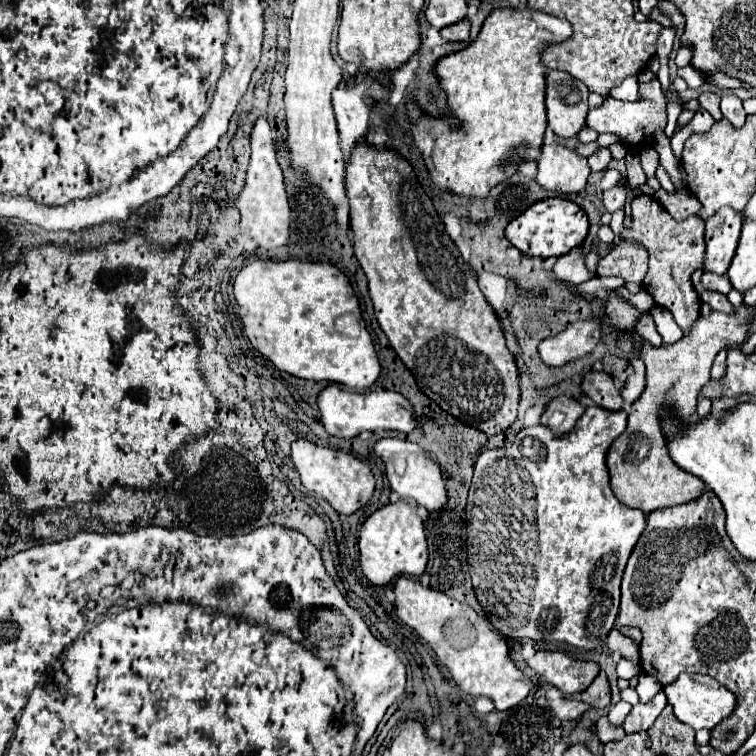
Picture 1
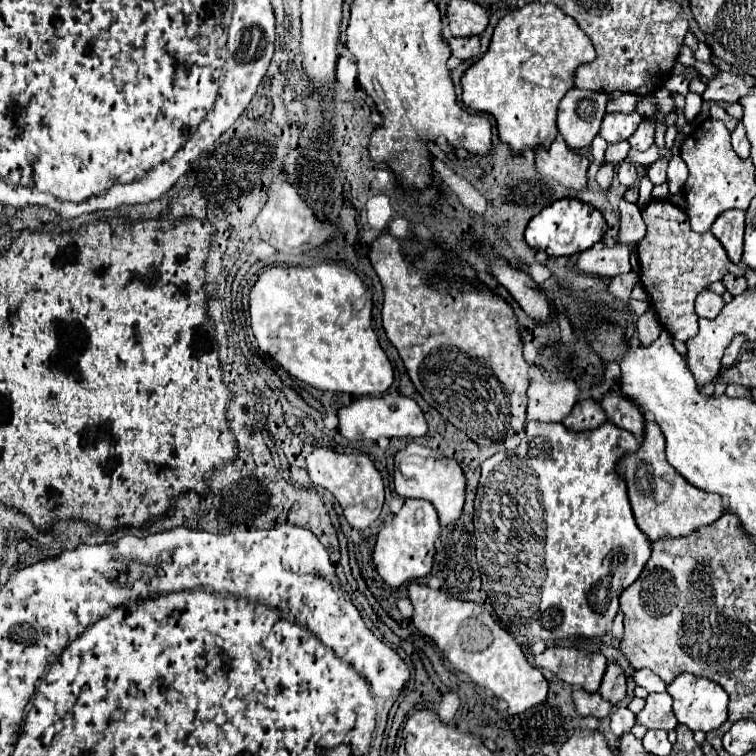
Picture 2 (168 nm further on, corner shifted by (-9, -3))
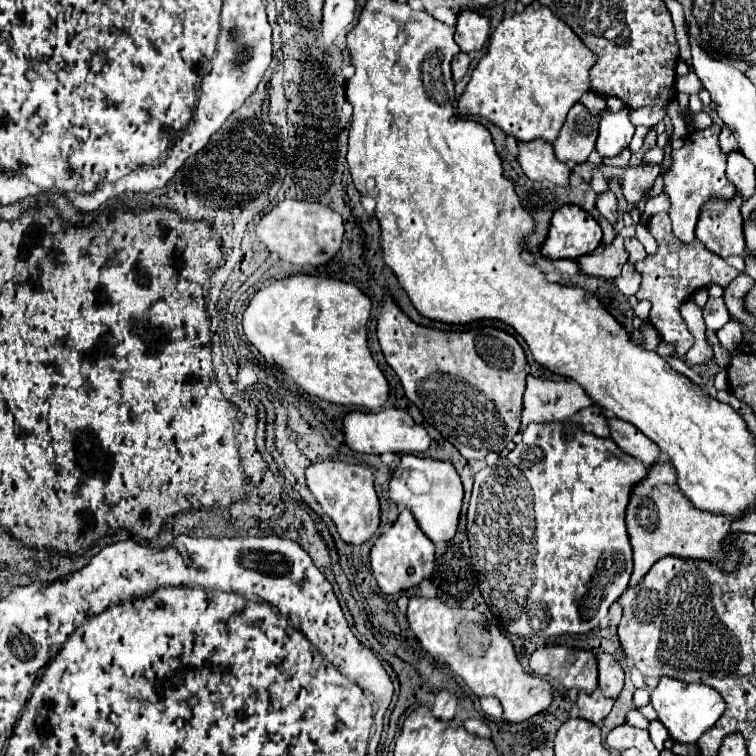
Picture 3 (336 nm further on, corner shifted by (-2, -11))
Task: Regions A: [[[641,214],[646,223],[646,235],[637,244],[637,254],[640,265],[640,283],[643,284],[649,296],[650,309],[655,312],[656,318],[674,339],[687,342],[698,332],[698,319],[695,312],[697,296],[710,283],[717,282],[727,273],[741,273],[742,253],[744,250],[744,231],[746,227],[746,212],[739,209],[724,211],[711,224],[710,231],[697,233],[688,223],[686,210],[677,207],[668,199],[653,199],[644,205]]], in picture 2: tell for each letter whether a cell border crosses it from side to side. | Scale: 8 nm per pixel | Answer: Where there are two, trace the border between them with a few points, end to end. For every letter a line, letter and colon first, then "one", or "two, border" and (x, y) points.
A: two, border (710, 229), (710, 233), (719, 242), (726, 255), (734, 263), (740, 265)

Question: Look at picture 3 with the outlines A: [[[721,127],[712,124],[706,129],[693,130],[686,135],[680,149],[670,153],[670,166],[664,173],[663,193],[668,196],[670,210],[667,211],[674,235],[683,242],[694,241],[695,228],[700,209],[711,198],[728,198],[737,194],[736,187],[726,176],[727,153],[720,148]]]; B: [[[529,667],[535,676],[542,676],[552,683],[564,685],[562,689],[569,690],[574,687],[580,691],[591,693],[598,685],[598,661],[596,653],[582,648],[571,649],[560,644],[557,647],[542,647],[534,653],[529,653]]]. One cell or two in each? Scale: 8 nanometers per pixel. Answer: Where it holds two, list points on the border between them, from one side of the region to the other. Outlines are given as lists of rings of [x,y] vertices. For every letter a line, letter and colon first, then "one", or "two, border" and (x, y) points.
A: one
B: one

